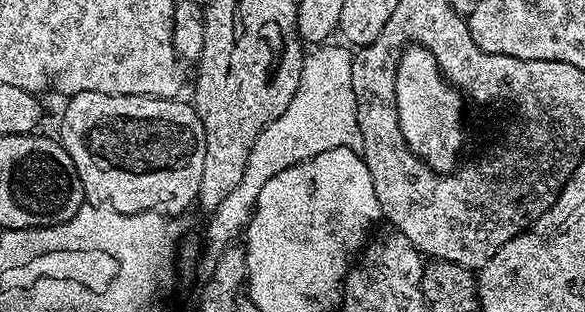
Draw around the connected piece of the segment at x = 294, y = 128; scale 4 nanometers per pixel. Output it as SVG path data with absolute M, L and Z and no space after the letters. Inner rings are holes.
M321 44L317 53L309 52L305 56L300 90L294 95L290 107L286 107L286 111L282 111L282 115L278 115L278 119L270 123L262 135L258 135L242 175L242 183L238 183L238 187L234 187L234 191L230 191L230 195L226 195L226 199L222 199L220 206L209 216L212 218L208 221L208 241L213 250L221 250L241 236L256 207L258 191L262 191L262 187L266 187L278 171L286 171L286 167L294 167L294 163L302 163L334 147L359 150L362 135L358 131L356 100L352 90L353 54L343 44L332 44Z

